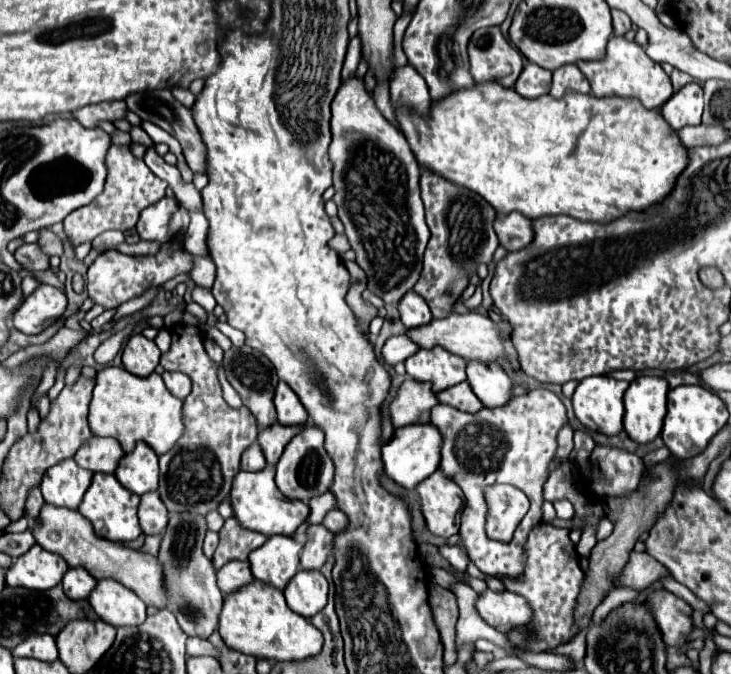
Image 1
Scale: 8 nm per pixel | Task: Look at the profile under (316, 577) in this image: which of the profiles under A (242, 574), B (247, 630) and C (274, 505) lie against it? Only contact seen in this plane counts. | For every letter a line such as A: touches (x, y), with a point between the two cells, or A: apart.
A: apart
B: touches (292, 609)
C: apart

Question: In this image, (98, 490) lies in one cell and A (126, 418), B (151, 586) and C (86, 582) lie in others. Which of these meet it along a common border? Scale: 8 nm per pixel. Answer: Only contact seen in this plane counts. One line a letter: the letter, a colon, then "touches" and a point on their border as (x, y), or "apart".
A: apart
B: touches (94, 530)
C: apart

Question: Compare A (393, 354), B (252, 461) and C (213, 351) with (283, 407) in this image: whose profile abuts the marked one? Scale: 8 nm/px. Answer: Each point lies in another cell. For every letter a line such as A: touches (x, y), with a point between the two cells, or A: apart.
A: apart
B: apart
C: apart

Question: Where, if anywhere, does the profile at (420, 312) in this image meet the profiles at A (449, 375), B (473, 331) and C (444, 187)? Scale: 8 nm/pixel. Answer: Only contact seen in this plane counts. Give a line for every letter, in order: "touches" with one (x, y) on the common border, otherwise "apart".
A: apart
B: touches (421, 326)
C: touches (424, 301)

